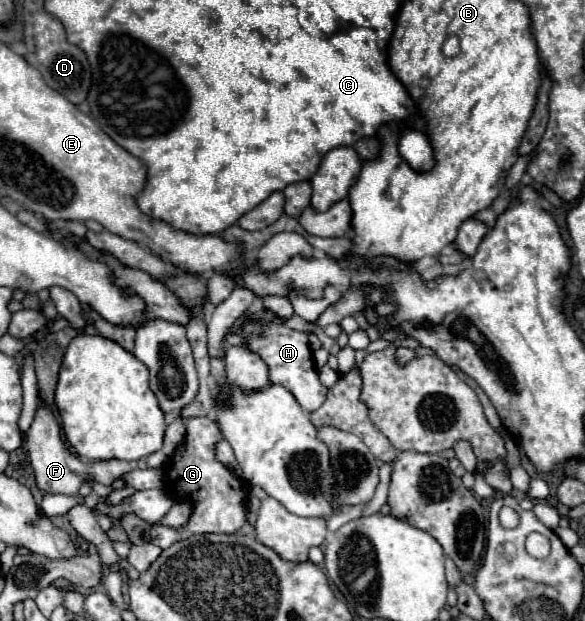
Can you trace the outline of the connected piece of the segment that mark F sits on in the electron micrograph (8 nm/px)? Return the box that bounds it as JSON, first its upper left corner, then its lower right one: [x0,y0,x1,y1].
[25,407,89,495]

